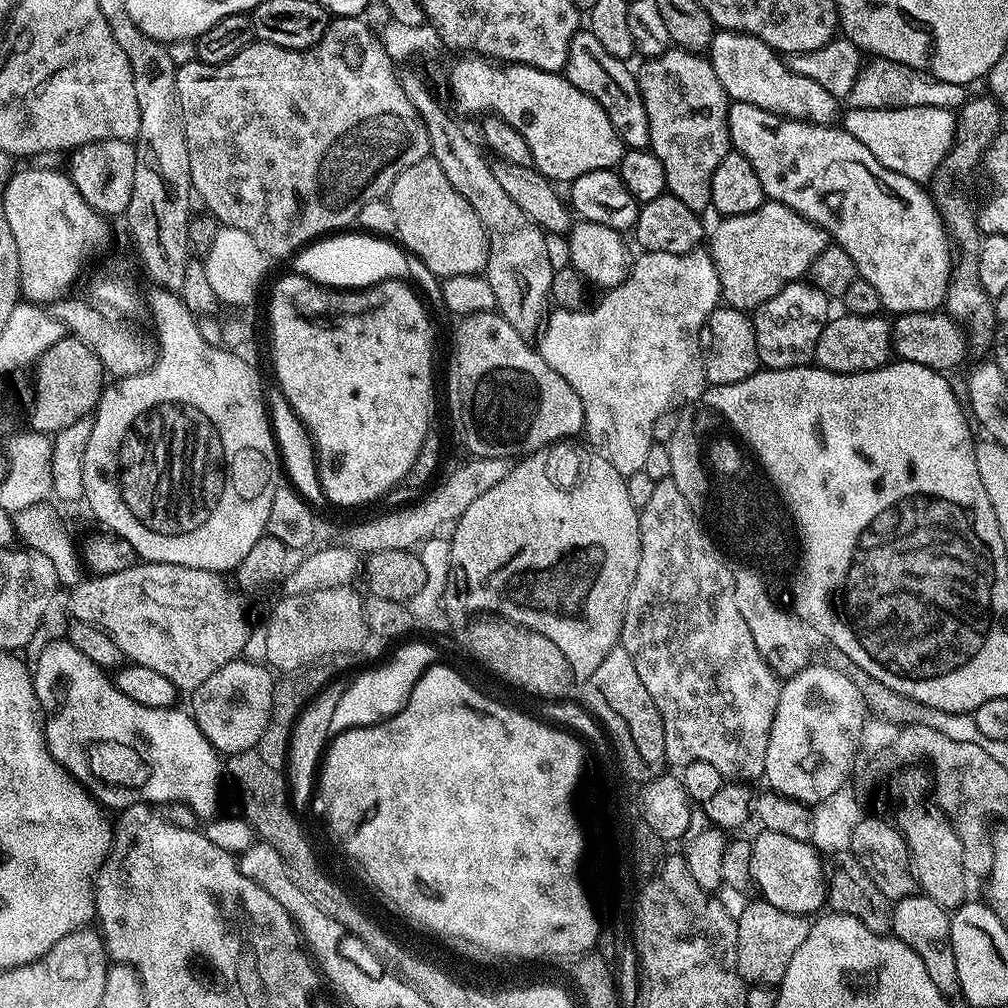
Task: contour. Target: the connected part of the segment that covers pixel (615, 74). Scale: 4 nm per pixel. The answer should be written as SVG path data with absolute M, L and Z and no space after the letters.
M577 30L568 46L568 57L562 69L564 79L569 80L575 88L582 90L610 118L614 130L620 135L628 148L648 148L648 119L642 94L636 85L635 71L625 61L609 54L594 34L587 30Z

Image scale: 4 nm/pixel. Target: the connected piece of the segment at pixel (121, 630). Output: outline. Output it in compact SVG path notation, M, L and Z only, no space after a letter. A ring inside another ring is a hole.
M137 562L126 570L118 570L118 574L92 574L72 586L67 593L69 617L106 630L106 634L118 642L125 661L150 666L150 670L158 670L158 674L170 678L181 693L191 694L214 674L214 670L222 670L222 666L237 659L248 641L250 623L244 600L224 580L227 579L219 572L177 564Z

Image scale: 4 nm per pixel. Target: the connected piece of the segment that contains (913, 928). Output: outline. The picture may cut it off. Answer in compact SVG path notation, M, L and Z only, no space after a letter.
M917 894L893 903L891 935L906 942L906 946L910 946L910 950L914 950L914 954L922 958L922 966L926 966L934 986L938 986L942 995L949 998L960 995L958 965L954 962L954 946L950 942L951 925L949 909L938 906L938 902L934 902L929 896Z

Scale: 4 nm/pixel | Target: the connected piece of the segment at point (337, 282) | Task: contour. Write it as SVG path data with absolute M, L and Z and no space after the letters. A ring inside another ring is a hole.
M332 234L299 249L294 256L295 271L317 284L327 284L329 288L361 290L384 280L407 277L409 257L399 243L371 234L344 235L348 234Z

